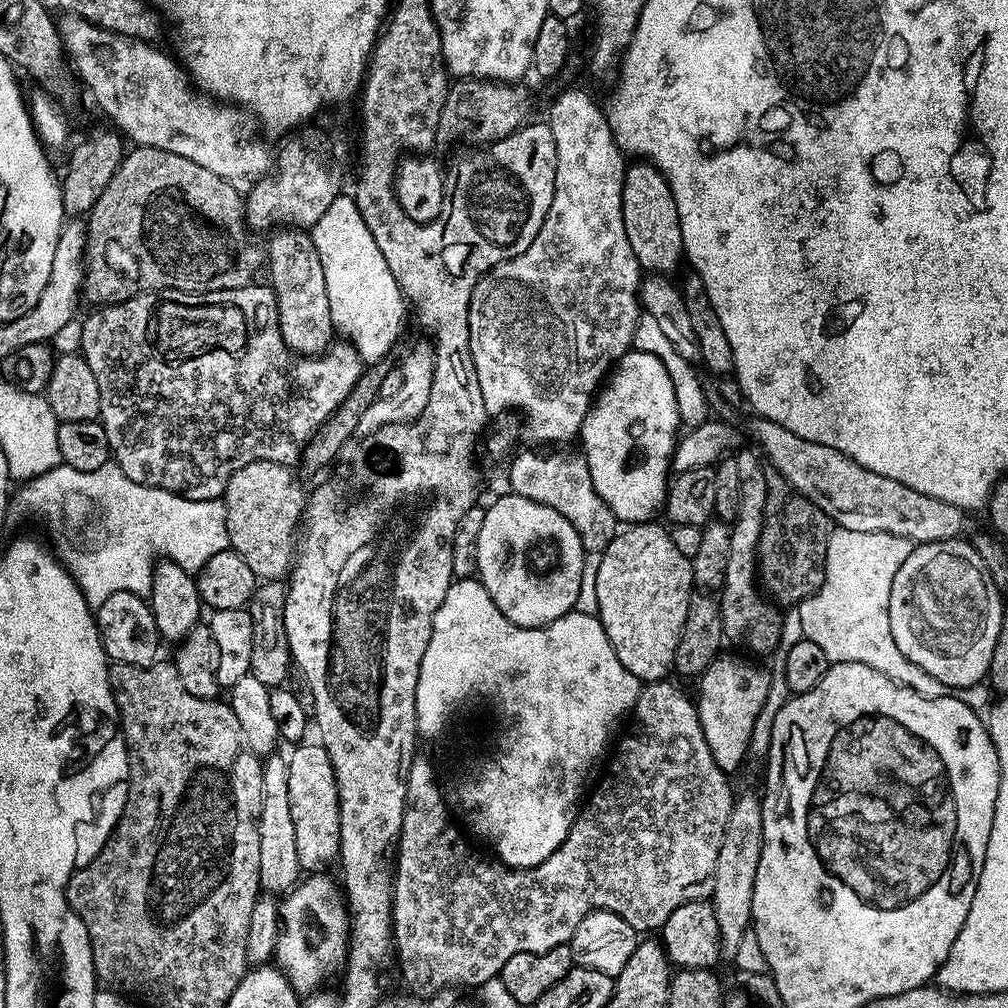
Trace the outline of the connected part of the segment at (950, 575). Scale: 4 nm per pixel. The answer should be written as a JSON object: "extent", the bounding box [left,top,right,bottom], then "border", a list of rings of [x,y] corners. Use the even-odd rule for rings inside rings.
{"extent":[890,538,1006,688],"border":[[[961,538],[946,542],[934,542],[933,544],[915,545],[910,558],[906,558],[906,562],[902,562],[902,570],[898,570],[898,574],[894,574],[894,586],[890,586],[890,634],[894,634],[894,642],[898,644],[902,654],[910,662],[914,662],[915,666],[920,666],[927,674],[933,675],[938,682],[945,683],[946,686],[952,688],[974,686],[987,677],[990,657],[994,655],[994,646],[998,642],[998,630],[1002,626],[1002,618],[1006,615],[1006,608],[1000,601],[1003,600],[1002,593],[994,586],[994,582],[975,547],[969,541],[967,544],[966,541],[967,539]]]}

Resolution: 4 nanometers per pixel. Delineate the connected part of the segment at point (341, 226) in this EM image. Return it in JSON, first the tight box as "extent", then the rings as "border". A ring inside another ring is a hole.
{"extent":[310,194,406,365],"border":[[[341,194],[330,202],[326,214],[318,218],[318,222],[312,225],[310,235],[314,246],[318,250],[318,258],[322,258],[322,274],[326,274],[326,294],[330,298],[330,314],[337,333],[340,332],[347,343],[356,348],[356,353],[365,365],[381,363],[384,355],[396,344],[400,336],[400,327],[404,324],[404,308],[406,301],[400,293],[398,282],[394,274],[390,274],[390,266],[378,250],[378,242],[374,242],[374,234],[370,234],[370,226],[366,226],[362,214],[358,210],[355,200],[351,195]]]}

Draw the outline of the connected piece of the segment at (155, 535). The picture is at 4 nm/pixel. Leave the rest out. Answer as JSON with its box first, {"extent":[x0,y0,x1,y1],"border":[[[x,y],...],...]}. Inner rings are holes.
{"extent":[10,462,229,610],"border":[[[61,462],[54,470],[25,480],[17,488],[20,489],[17,492],[15,489],[10,500],[11,511],[20,516],[28,516],[31,512],[40,516],[52,539],[51,551],[74,578],[93,610],[100,608],[110,594],[133,592],[147,597],[152,590],[152,572],[161,558],[173,560],[182,566],[182,570],[195,574],[202,566],[206,566],[206,562],[210,562],[210,558],[214,558],[214,554],[229,547],[223,499],[187,500],[184,496],[161,488],[130,482],[130,478],[126,478],[126,474],[122,474],[114,462],[89,472],[74,470]]]}

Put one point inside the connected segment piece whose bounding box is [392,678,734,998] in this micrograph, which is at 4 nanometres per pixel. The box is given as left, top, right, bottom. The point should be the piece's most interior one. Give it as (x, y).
(647, 842)

